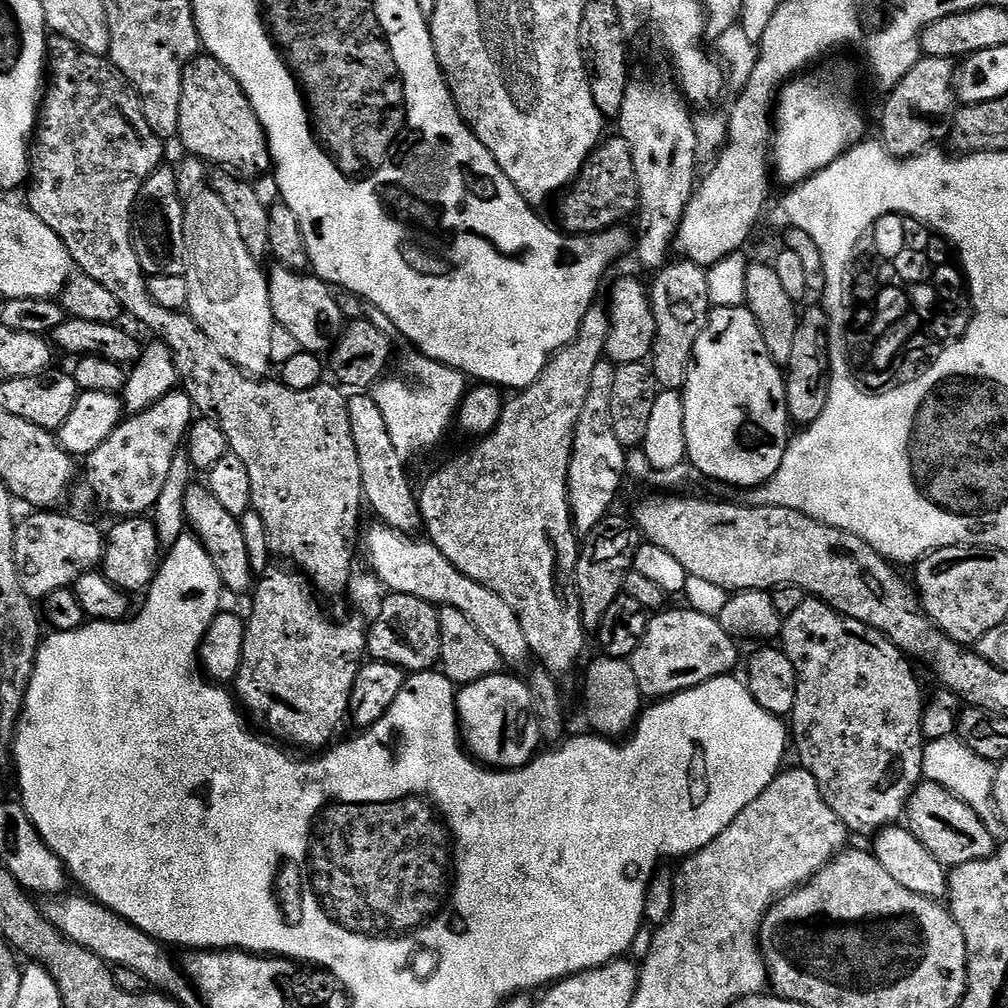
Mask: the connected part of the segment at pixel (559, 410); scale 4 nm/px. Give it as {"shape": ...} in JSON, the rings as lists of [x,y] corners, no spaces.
{"shape":[[[600,302],[593,303],[590,310],[586,310],[586,318],[582,318],[578,334],[566,346],[562,346],[549,360],[548,364],[538,374],[536,381],[529,388],[521,388],[515,393],[512,401],[505,403],[500,410],[500,417],[496,425],[487,436],[479,437],[473,448],[465,450],[461,456],[453,458],[449,464],[444,464],[428,481],[424,484],[424,489],[418,492],[420,505],[420,516],[423,520],[422,528],[426,533],[427,539],[436,547],[441,554],[451,562],[454,567],[466,578],[486,586],[514,610],[518,622],[522,626],[522,634],[526,634],[526,646],[529,653],[536,656],[535,663],[542,667],[553,677],[560,678],[563,672],[568,672],[572,668],[572,663],[580,656],[580,651],[584,648],[584,635],[586,630],[580,623],[580,617],[577,609],[570,603],[570,581],[573,579],[576,570],[576,554],[578,551],[578,536],[572,527],[571,513],[568,511],[568,467],[572,457],[572,431],[576,428],[576,423],[580,417],[580,410],[584,405],[584,399],[588,397],[588,383],[591,382],[594,374],[594,366],[605,359],[605,342],[608,341],[608,321],[610,312],[607,307],[604,308]]]}

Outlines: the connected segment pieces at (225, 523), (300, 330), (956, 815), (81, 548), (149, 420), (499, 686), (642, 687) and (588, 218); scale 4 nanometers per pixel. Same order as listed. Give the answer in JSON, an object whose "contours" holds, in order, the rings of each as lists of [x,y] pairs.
{"contours":[[[[193,482],[186,490],[186,510],[184,519],[191,535],[200,541],[200,545],[210,554],[210,562],[214,562],[214,570],[218,570],[218,578],[225,589],[232,592],[251,593],[254,588],[254,573],[250,566],[250,554],[246,551],[246,537],[242,535],[240,522],[230,514],[210,494],[207,483]]],[[[276,266],[273,272],[269,271],[267,278],[272,317],[277,325],[290,330],[303,351],[322,354],[331,349],[332,341],[346,323],[342,310],[338,310],[336,292],[315,274],[296,272],[283,266]]],[[[921,783],[913,787],[904,805],[903,819],[908,832],[914,834],[914,838],[918,838],[932,857],[948,870],[989,856],[994,851],[994,837],[978,814],[942,786]]],[[[36,510],[31,513],[33,516],[26,517],[24,521],[21,519],[16,525],[14,558],[18,578],[22,582],[22,590],[26,590],[34,602],[43,601],[44,597],[54,594],[54,590],[72,588],[82,574],[93,571],[104,559],[105,533],[76,516],[59,516],[58,513],[56,510]]],[[[170,390],[162,399],[154,402],[144,412],[138,412],[129,415],[127,418],[121,419],[120,425],[114,429],[110,434],[110,438],[106,438],[106,442],[102,442],[102,446],[98,446],[98,450],[94,450],[83,461],[84,464],[84,488],[90,495],[96,499],[96,504],[104,512],[113,512],[113,517],[127,518],[129,516],[144,516],[151,513],[152,508],[158,502],[158,490],[162,490],[163,483],[166,482],[166,474],[170,472],[170,462],[173,457],[178,454],[178,451],[183,445],[185,436],[188,435],[188,428],[192,425],[194,419],[194,409],[192,406],[192,399],[184,393],[183,390]]],[[[504,675],[487,676],[473,684],[465,684],[456,697],[456,719],[463,747],[473,760],[497,770],[527,764],[537,755],[539,744],[542,744],[527,683]]],[[[687,606],[666,611],[657,611],[649,619],[630,657],[633,682],[637,684],[641,697],[676,696],[680,692],[697,688],[715,676],[727,676],[737,671],[742,652],[736,649],[737,641],[726,634],[726,630],[722,630],[717,617],[696,612]]],[[[619,138],[605,139],[589,154],[576,179],[559,197],[556,212],[560,215],[559,227],[568,234],[595,234],[619,225],[638,208],[638,193],[634,178],[634,162],[626,142]]]]}

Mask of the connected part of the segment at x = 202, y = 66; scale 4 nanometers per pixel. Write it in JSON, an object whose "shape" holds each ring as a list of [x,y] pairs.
{"shape":[[[201,54],[184,67],[178,126],[178,140],[184,143],[184,152],[203,160],[208,166],[236,174],[269,171],[268,139],[264,127],[252,113],[242,86],[238,86],[230,70],[212,56]]]}

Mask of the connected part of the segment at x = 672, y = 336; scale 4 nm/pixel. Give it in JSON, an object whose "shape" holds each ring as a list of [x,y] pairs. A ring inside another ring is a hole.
{"shape":[[[676,258],[659,269],[651,280],[650,299],[656,333],[652,339],[650,376],[655,383],[657,380],[665,389],[676,390],[683,385],[696,336],[704,327],[710,311],[708,273],[692,260]]]}

